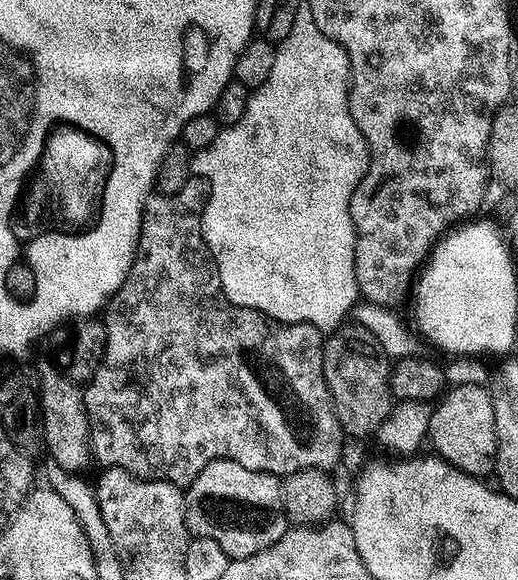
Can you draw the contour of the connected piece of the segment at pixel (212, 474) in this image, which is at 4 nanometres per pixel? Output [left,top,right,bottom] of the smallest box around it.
[185,458,291,560]

